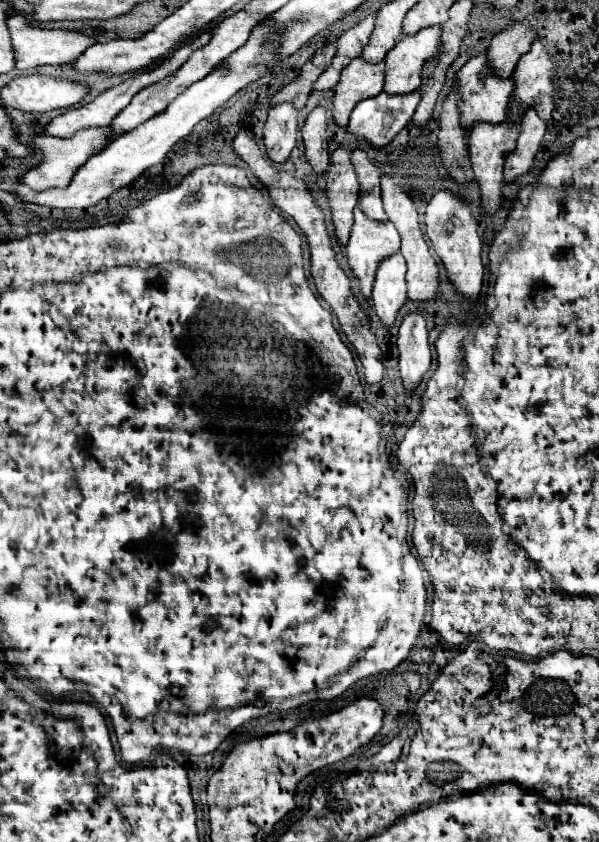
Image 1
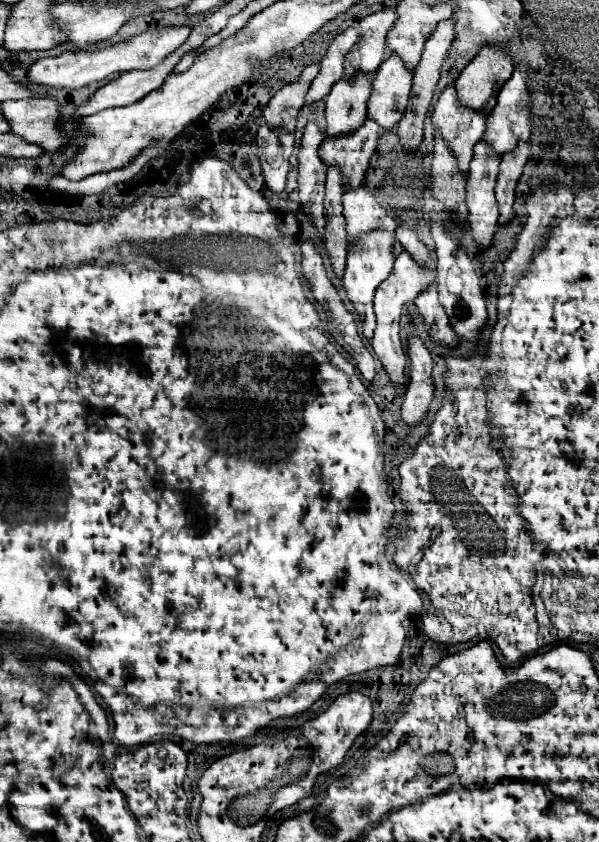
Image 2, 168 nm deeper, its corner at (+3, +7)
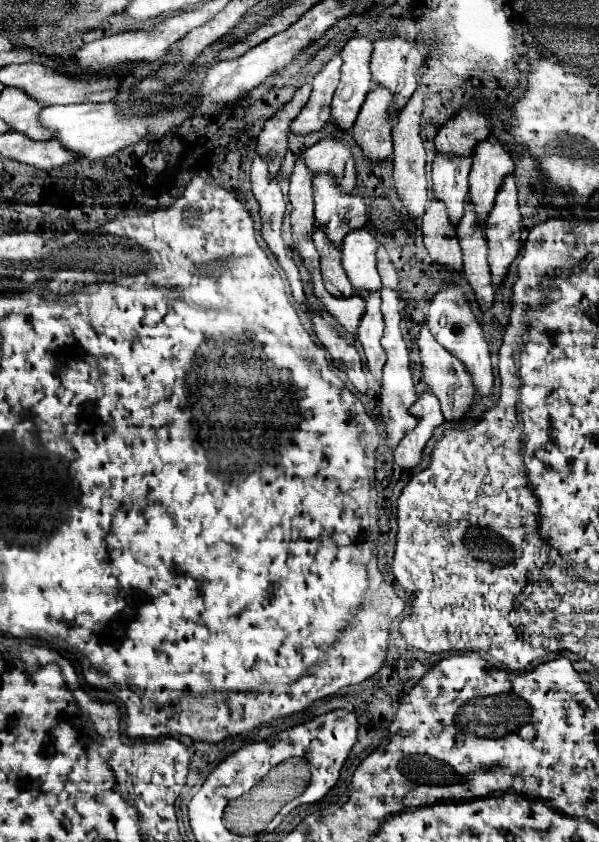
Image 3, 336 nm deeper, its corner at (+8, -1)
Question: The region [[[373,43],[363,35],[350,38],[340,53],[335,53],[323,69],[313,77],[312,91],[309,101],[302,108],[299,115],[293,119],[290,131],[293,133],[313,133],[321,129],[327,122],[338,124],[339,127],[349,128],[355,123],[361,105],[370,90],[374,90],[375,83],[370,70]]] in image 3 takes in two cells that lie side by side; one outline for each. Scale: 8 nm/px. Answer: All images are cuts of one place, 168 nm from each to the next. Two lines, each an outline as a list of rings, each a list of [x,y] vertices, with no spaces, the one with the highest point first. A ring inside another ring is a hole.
[[[358,35],[350,38],[340,51],[342,58],[340,79],[334,92],[330,111],[331,122],[338,124],[339,127],[349,128],[354,125],[355,119],[359,115],[361,105],[363,105],[363,101],[365,101],[368,92],[374,90],[375,83],[370,70],[372,50],[372,40],[363,35]]]
[[[335,53],[325,63],[323,69],[313,77],[309,101],[299,115],[293,119],[290,131],[299,135],[313,133],[321,129],[327,122],[331,122],[331,103],[340,79],[341,65],[340,53]]]

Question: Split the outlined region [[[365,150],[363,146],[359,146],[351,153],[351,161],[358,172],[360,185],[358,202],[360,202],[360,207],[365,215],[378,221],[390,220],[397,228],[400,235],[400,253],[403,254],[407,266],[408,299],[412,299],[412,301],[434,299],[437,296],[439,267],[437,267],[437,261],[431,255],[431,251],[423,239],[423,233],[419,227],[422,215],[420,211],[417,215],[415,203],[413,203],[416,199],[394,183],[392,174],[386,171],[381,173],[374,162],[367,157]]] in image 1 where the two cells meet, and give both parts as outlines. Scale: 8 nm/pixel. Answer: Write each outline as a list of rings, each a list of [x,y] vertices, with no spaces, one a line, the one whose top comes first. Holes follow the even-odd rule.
[[[363,146],[356,147],[351,153],[351,161],[358,172],[360,191],[358,202],[365,215],[378,221],[388,220],[382,205],[380,189],[380,169],[367,157]]]
[[[386,171],[380,174],[380,189],[385,214],[387,214],[388,220],[394,223],[400,235],[400,253],[403,254],[407,266],[408,299],[412,299],[412,301],[434,299],[437,296],[439,267],[437,267],[437,261],[431,255],[431,251],[429,251],[429,247],[423,239],[421,227],[419,227],[422,215],[420,211],[417,215],[417,209],[415,209],[415,203],[413,203],[416,199],[399,188],[398,184],[394,183],[394,176]]]

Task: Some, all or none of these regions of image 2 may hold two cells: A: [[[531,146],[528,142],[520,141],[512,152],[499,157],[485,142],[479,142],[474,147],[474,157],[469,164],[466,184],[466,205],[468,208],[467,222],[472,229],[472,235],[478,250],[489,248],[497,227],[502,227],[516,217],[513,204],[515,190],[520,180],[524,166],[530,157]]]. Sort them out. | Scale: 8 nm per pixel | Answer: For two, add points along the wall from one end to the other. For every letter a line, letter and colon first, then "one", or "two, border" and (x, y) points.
A: two, border (501, 157), (494, 185), (494, 196), (498, 211), (496, 223), (498, 225)

